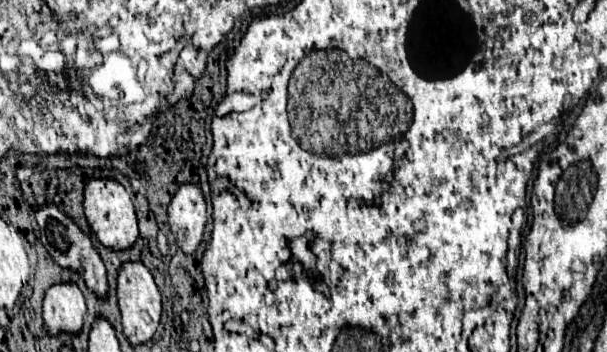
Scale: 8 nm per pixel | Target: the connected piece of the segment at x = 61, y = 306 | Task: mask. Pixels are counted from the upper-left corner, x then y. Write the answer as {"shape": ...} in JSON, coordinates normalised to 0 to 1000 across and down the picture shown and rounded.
{"shape":[[[110,798],[110,804],[91,804],[77,821],[74,855],[71,855],[71,906],[74,906],[74,946],[127,946],[137,929],[137,895],[140,895],[140,849],[133,821]]]}

